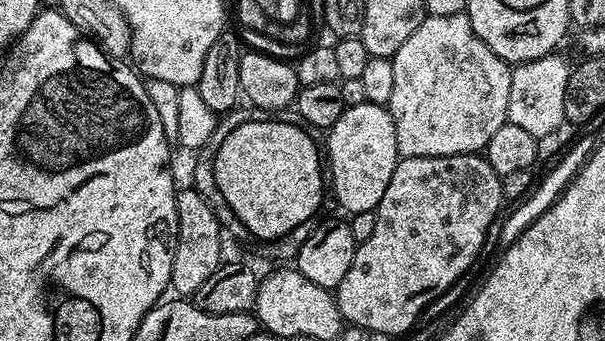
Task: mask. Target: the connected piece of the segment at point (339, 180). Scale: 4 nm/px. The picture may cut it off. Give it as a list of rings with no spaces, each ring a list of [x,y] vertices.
[[[369,102],[344,107],[341,117],[337,117],[326,135],[325,163],[329,168],[330,194],[331,191],[335,194],[348,216],[374,211],[381,197],[385,197],[389,177],[393,177],[393,169],[401,158],[390,110],[382,103]]]

